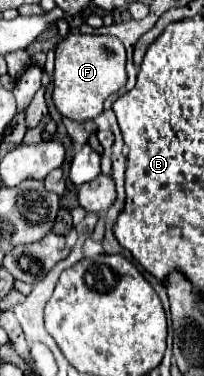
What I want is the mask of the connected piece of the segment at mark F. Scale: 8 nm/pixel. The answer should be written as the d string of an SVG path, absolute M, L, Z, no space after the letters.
M70 33L56 47L54 69L54 105L62 117L72 121L90 121L102 113L102 103L108 95L126 85L126 51L122 43L110 35Z

